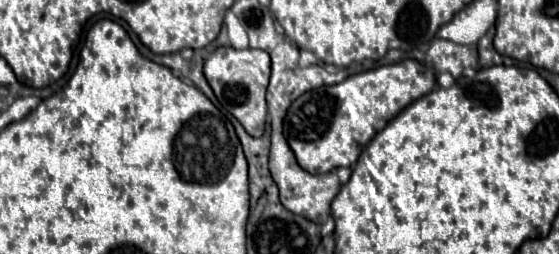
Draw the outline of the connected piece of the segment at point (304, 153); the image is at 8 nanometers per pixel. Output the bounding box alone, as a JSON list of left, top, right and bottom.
[284,60,436,174]

